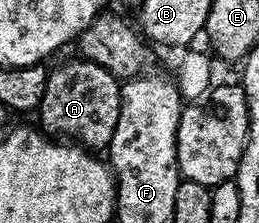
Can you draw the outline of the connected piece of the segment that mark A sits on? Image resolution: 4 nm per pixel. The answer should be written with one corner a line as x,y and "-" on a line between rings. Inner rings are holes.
75,60
64,62
57,70
53,69
46,80
46,92
42,96
42,104
38,111
38,126
43,133
55,136
60,140
71,140
83,144
93,152
107,151
110,140
114,136
114,128
118,128
118,112
120,111
121,79
116,78
97,62

